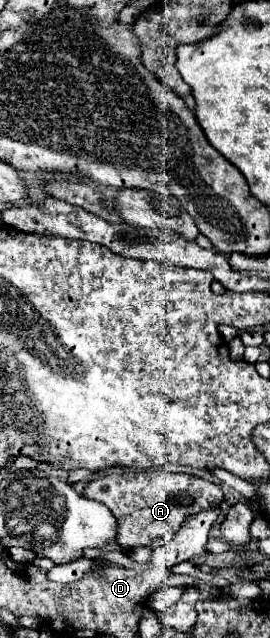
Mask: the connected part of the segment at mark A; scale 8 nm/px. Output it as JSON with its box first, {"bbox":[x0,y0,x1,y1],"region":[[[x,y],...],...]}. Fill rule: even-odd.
{"bbox":[84,470,224,548],"region":[[[148,470],[100,476],[84,488],[84,496],[108,506],[108,510],[114,514],[118,522],[116,540],[122,546],[140,548],[148,546],[152,540],[176,532],[186,516],[196,514],[210,506],[218,506],[222,502],[224,492],[218,484],[192,474]]]}

